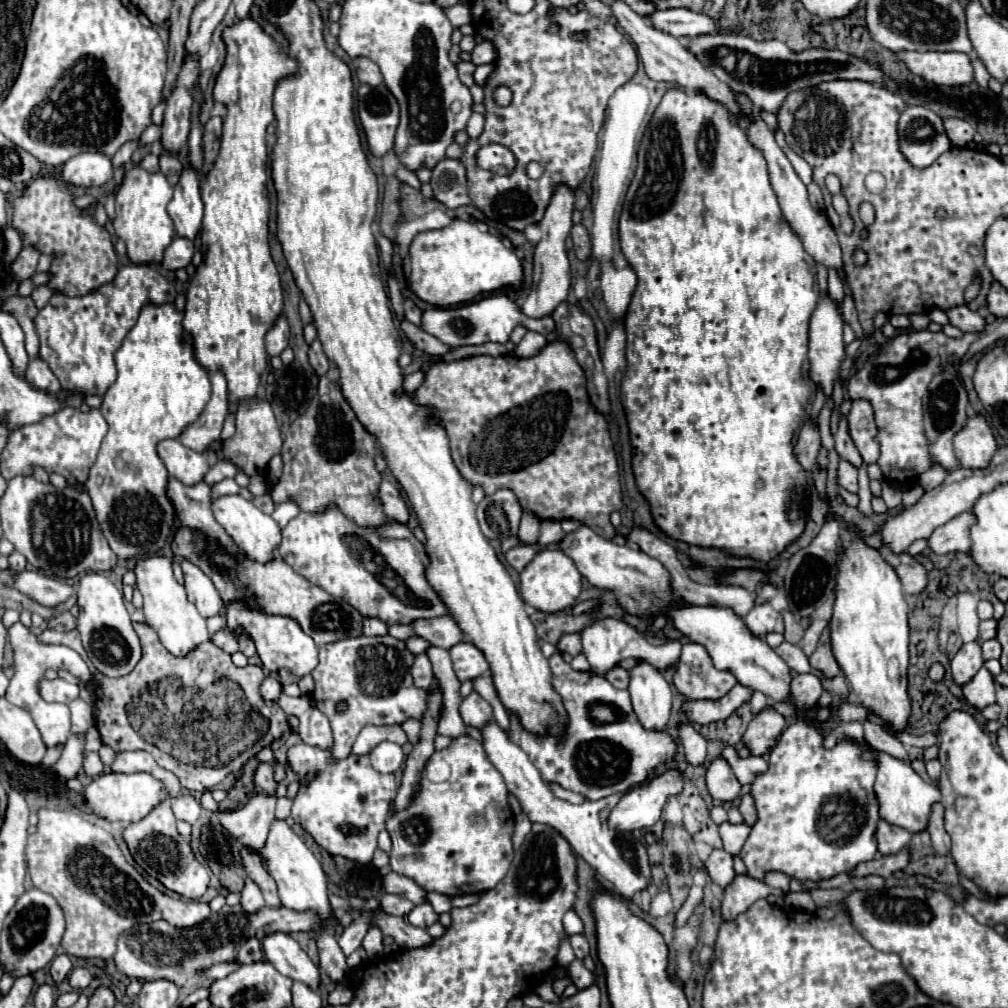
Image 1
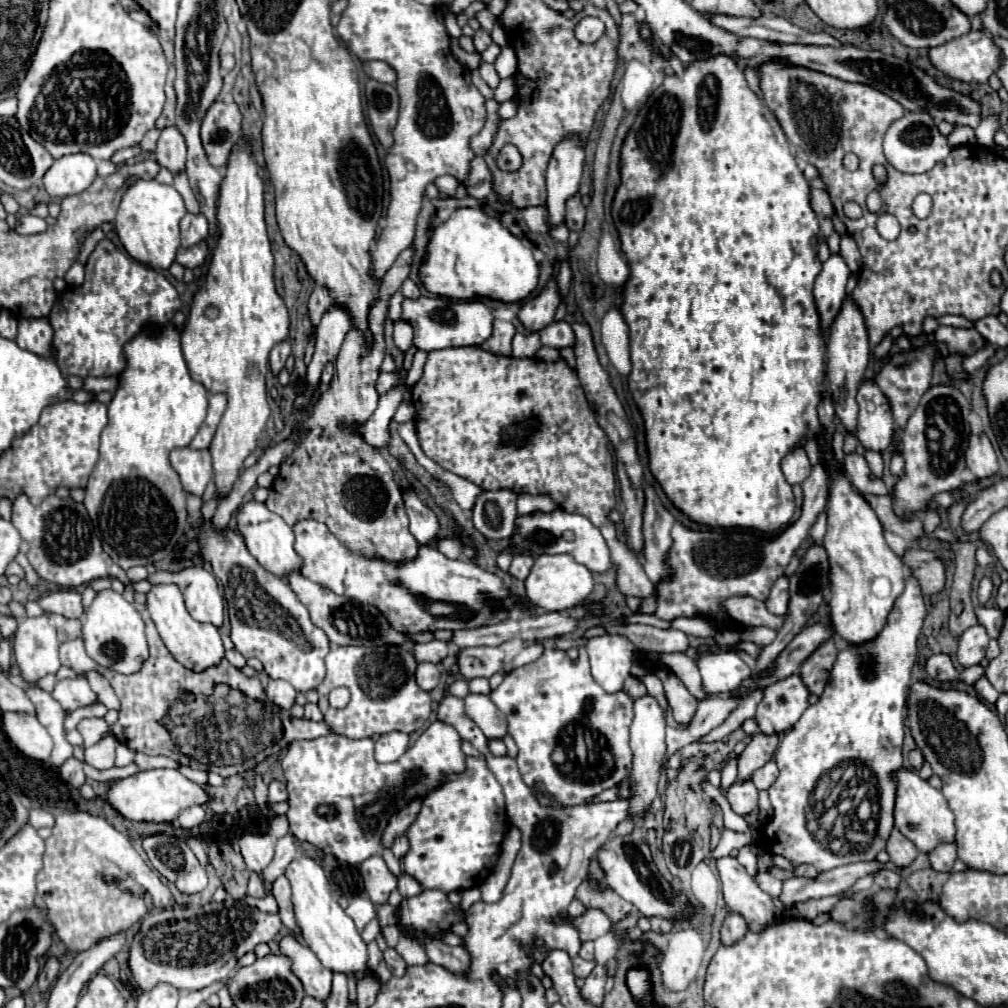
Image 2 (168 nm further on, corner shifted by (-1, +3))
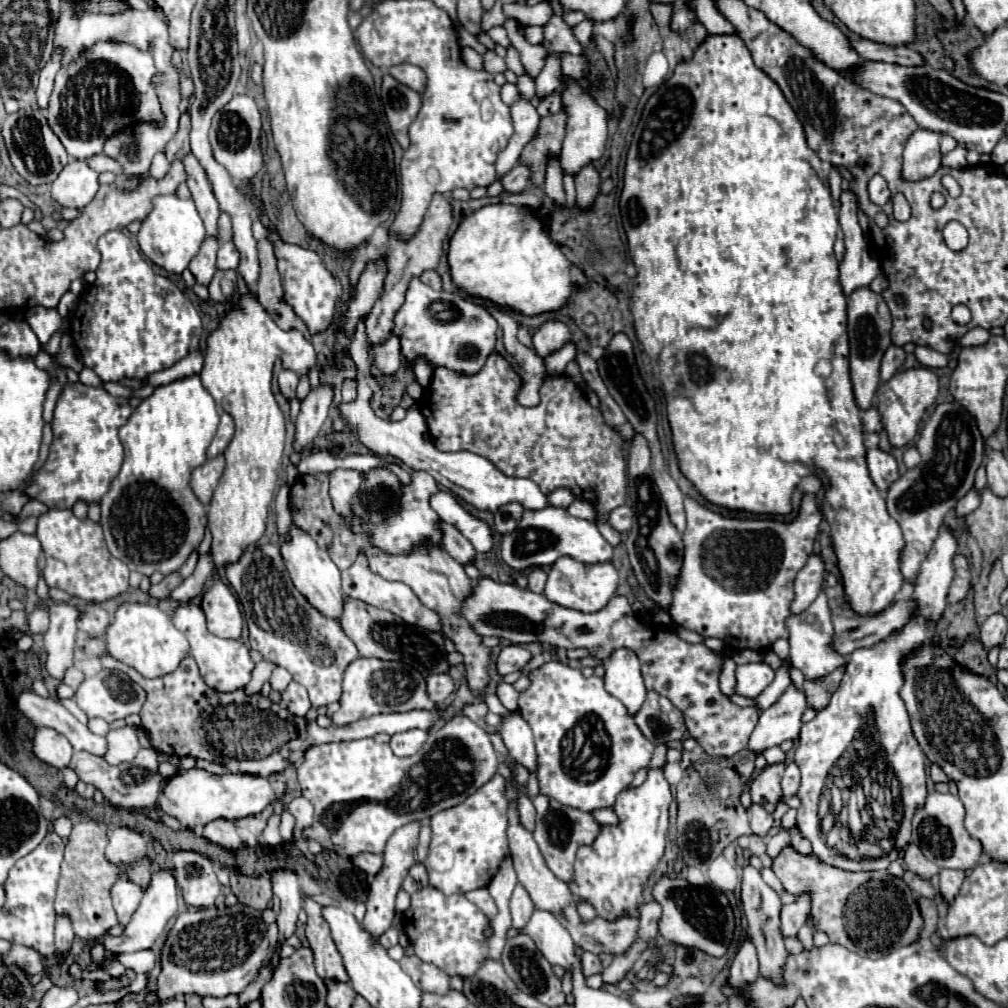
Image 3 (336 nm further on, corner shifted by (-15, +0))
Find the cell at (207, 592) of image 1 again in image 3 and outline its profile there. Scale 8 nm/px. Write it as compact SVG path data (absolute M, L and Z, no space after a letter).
M215 581L201 599L201 609L207 617L207 627L217 637L239 639L243 617L239 611L237 597L223 581Z

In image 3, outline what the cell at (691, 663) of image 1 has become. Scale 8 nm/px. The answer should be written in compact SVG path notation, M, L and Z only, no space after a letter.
M745 663L745 665L737 665L735 677L737 677L735 691L743 697L753 699L773 681L775 671L765 663Z

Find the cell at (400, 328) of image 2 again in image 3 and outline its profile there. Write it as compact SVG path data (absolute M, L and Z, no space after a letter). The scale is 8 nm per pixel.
M419 355L419 357L413 361L413 373L415 373L417 381L419 381L423 387L429 385L431 375L433 375L433 369L431 369L431 365L427 363L427 359L425 359L423 355Z

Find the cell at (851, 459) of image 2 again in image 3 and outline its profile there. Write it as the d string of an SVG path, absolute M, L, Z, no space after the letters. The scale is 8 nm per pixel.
M877 449L867 451L867 465L871 479L879 491L887 491L899 479L898 463L893 455Z

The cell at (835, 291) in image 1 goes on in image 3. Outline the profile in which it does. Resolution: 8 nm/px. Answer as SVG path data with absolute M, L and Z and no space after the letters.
M835 167L835 171L831 171L831 177L829 177L829 185L831 185L831 197L835 201L835 207L839 209L841 207L841 175L839 175L839 169Z

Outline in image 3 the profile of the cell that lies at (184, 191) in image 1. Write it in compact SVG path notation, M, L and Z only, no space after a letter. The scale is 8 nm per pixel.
M205 237L205 241L201 243L199 253L191 259L189 269L195 275L197 283L209 285L213 273L217 271L215 269L215 253L217 253L217 249L219 249L219 241L215 237Z

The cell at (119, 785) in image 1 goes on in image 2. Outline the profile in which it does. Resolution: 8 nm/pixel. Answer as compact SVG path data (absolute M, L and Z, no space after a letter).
M147 770L139 772L135 776L129 776L125 780L113 782L107 792L109 804L121 812L127 820L139 820L139 822L171 822L179 816L181 810L189 806L201 806L211 800L205 786L199 786L185 778L179 770Z

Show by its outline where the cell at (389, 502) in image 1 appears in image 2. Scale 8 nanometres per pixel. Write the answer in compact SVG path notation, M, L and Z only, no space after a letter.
M405 492L403 494L407 516L411 522L411 534L419 540L419 544L435 544L439 540L439 520L431 508L427 508L415 492Z

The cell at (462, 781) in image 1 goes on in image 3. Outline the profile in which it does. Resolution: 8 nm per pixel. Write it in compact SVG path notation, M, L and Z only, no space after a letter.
M493 775L463 803L431 817L431 845L425 869L429 873L429 883L435 889L453 895L489 885L489 881L497 875L501 861L509 853L507 809L509 801L505 795L505 779L501 775Z

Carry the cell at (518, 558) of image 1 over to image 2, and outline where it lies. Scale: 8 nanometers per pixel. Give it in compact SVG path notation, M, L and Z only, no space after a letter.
M515 554L513 564L509 568L509 574L517 580L525 580L529 576L529 570L533 568L533 556L531 554Z

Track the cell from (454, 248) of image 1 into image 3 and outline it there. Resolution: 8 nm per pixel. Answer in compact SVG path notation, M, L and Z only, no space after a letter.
M487 205L465 217L449 241L447 261L451 279L461 291L523 315L555 311L573 291L571 261L549 239L541 221L515 205Z

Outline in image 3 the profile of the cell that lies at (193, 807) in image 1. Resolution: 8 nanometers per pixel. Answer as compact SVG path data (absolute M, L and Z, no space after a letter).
M215 819L215 821L209 821L205 827L203 827L203 837L225 847L225 849L239 849L243 843L239 839L239 833L237 833L237 827L231 819Z

